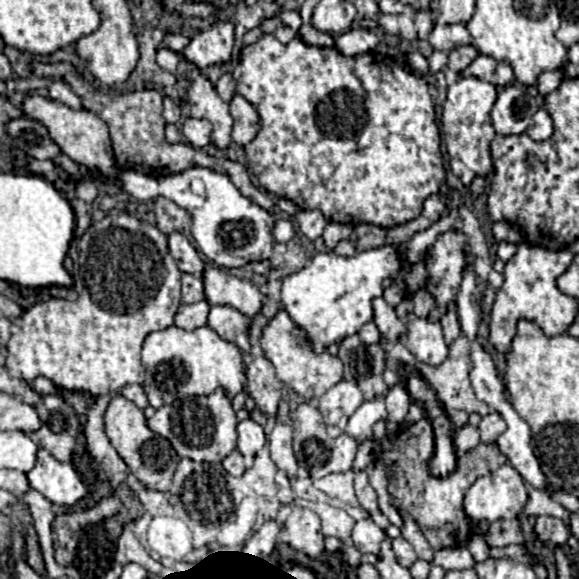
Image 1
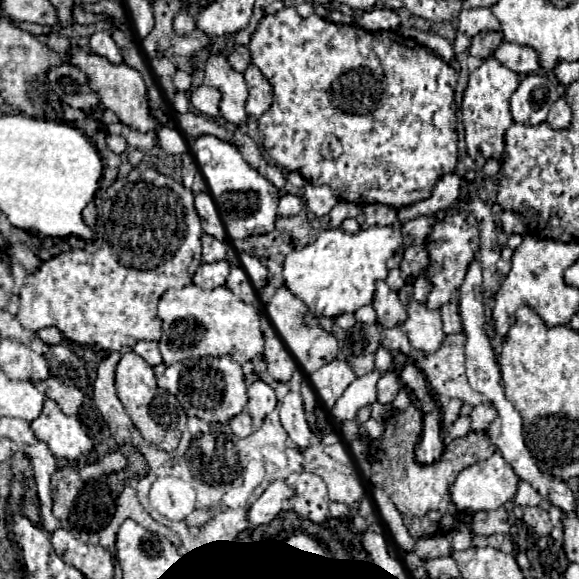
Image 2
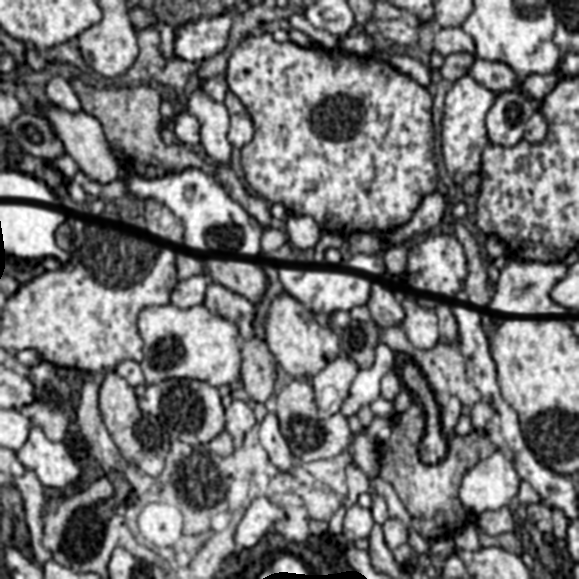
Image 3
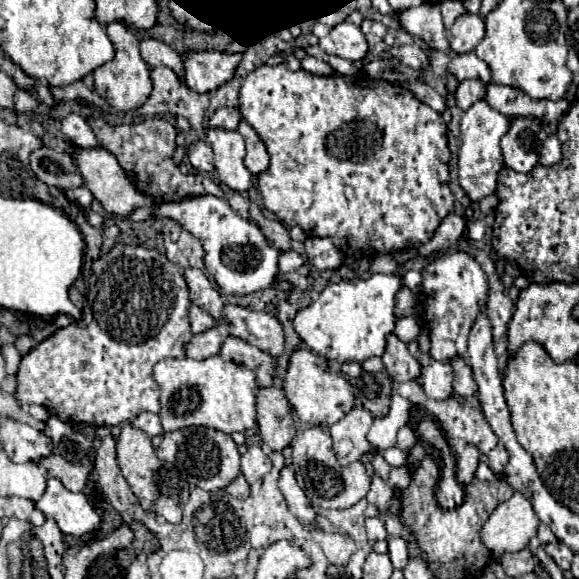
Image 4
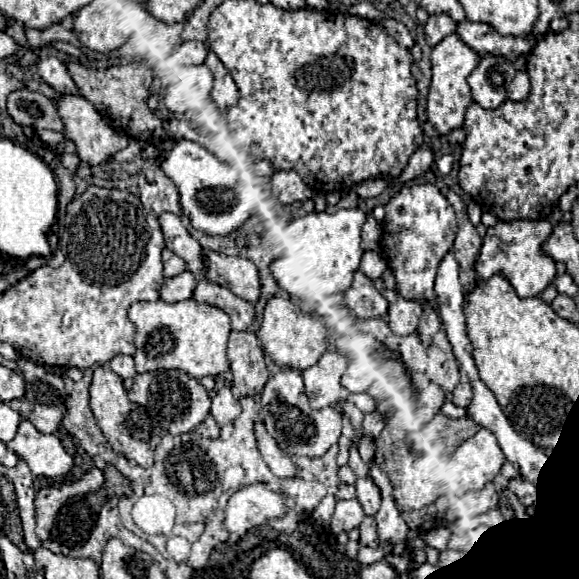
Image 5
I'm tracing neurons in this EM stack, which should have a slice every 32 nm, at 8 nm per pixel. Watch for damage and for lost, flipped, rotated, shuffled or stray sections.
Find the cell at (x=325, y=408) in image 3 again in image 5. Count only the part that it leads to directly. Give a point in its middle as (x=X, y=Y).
(x=323, y=387)

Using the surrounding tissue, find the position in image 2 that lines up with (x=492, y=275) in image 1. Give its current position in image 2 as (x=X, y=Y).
(x=497, y=263)

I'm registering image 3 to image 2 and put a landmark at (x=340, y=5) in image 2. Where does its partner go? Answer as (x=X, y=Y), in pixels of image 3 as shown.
(x=315, y=31)

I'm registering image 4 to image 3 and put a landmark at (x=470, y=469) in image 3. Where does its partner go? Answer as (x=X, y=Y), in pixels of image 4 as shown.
(x=488, y=513)

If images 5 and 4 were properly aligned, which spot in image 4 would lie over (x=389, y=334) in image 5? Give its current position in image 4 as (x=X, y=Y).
(x=425, y=399)

